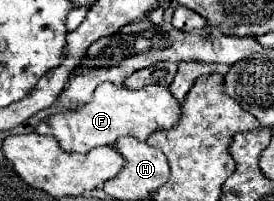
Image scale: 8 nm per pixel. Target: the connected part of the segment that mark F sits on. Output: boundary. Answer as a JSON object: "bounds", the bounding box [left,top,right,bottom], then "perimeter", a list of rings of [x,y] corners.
{"bounds":[35,82,181,154],"perimeter":[[[105,82],[97,86],[95,96],[89,104],[41,120],[35,132],[43,136],[53,136],[65,152],[85,154],[95,146],[111,146],[121,136],[135,136],[139,140],[147,140],[151,132],[171,128],[179,120],[179,114],[181,102],[177,102],[165,86],[145,86],[129,90],[127,86],[115,86]]]}

